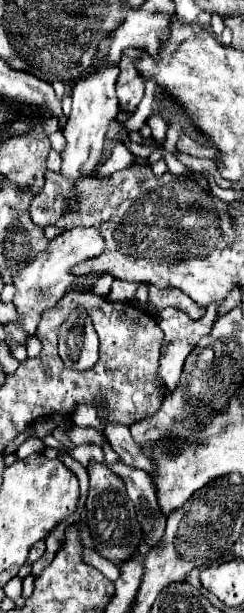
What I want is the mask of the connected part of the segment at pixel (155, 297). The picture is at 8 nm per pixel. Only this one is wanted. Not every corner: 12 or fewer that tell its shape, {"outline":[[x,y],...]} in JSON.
{"outline":[[150,287],[150,305],[158,311],[178,307],[200,317],[198,307],[178,289]]}

